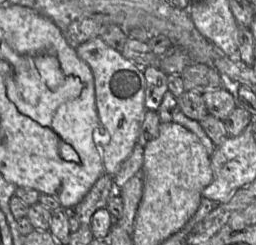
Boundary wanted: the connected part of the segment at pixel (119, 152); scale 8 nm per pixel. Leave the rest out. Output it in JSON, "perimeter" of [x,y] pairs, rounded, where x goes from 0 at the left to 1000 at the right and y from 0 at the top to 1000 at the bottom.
{"perimeter":[[[391,147],[320,176],[293,204],[363,298],[379,465],[391,506],[430,555],[426,580],[398,600],[406,702],[445,727],[535,584],[574,449],[563,429],[570,327],[559,278],[484,237],[477,216],[418,184]]]}

